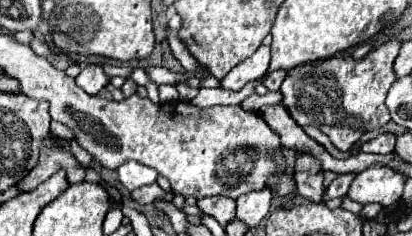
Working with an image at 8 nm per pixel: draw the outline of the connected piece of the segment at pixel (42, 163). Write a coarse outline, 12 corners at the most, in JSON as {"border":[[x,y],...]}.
{"border":[[54,133],[42,141],[38,165],[18,181],[20,193],[66,171],[70,185],[84,181],[86,169],[70,141]]}

